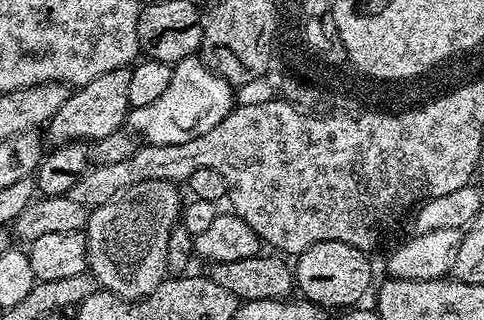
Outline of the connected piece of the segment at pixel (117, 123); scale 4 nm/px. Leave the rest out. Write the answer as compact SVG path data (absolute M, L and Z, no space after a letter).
M126 70L101 73L101 77L89 81L83 87L72 90L67 96L65 105L61 105L61 109L57 109L57 113L53 113L53 117L45 124L46 142L58 145L80 141L98 141L109 133L122 128L126 124L129 110L127 77Z

